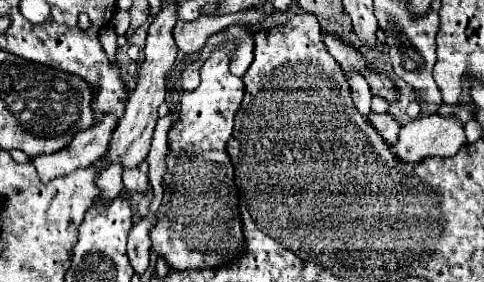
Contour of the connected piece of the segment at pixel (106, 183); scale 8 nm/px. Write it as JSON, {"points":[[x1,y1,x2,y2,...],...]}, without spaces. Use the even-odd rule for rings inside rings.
{"points":[[112,164,112,166,102,170,102,174,96,180,98,188,102,190,98,200,112,200,112,198,120,196,122,188,124,188,124,184,122,184,122,170,124,168,120,164]]}

